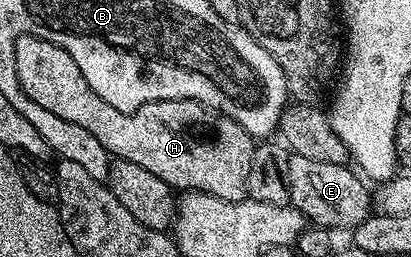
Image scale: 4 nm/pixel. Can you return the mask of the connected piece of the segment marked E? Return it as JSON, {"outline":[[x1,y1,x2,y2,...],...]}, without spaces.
{"outline":[[293,154,289,159,290,203,299,213,305,215,310,223,318,226,358,226,371,213,371,190,349,169,348,165,327,164,323,160,307,160,307,156]]}

